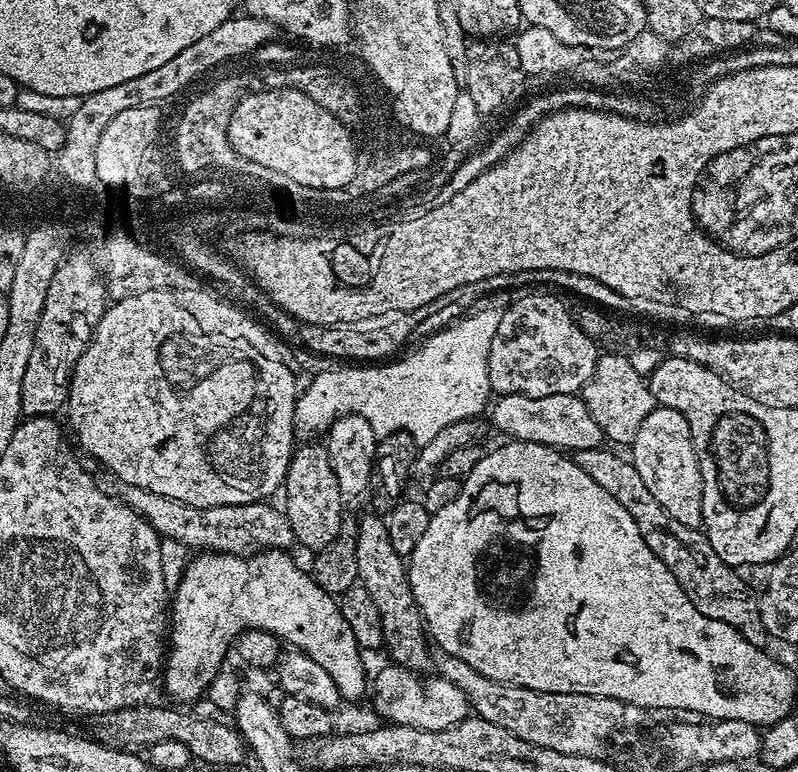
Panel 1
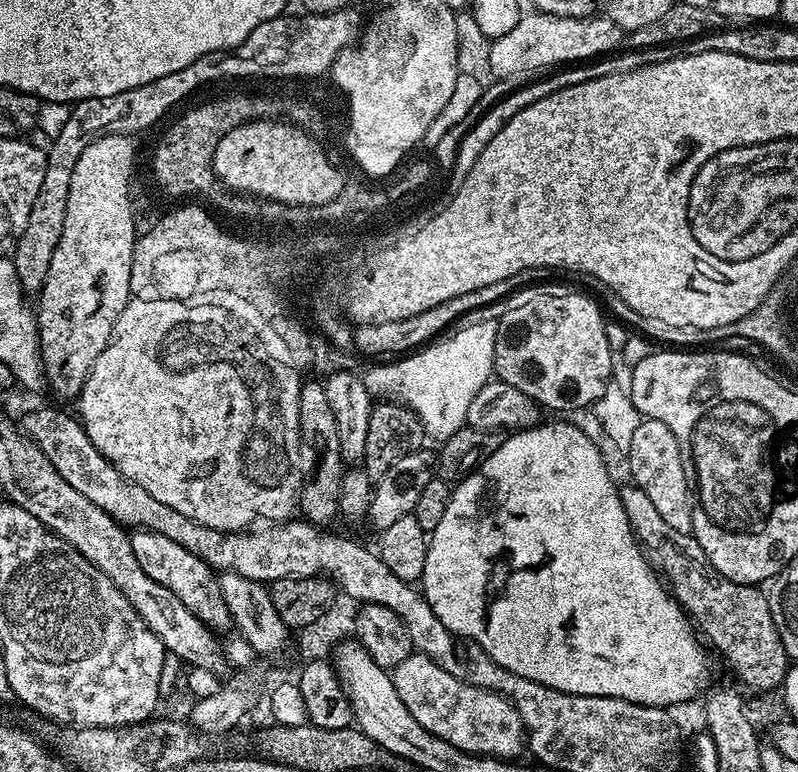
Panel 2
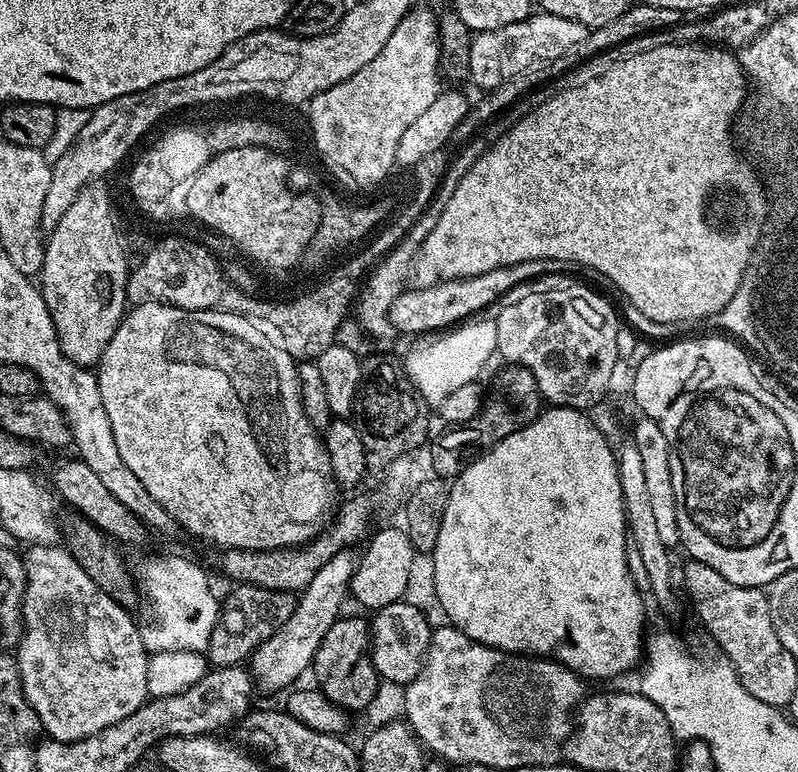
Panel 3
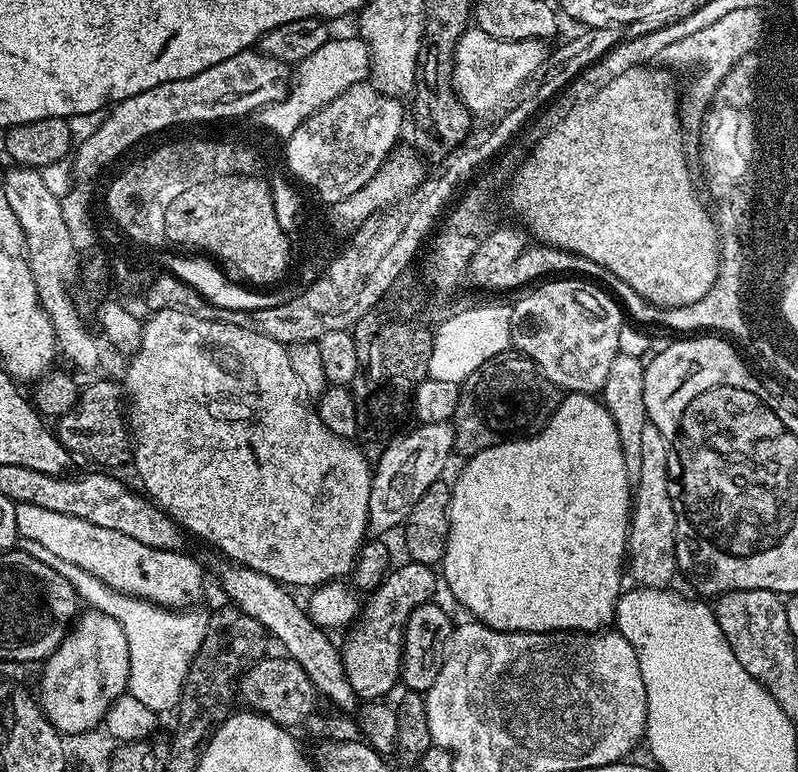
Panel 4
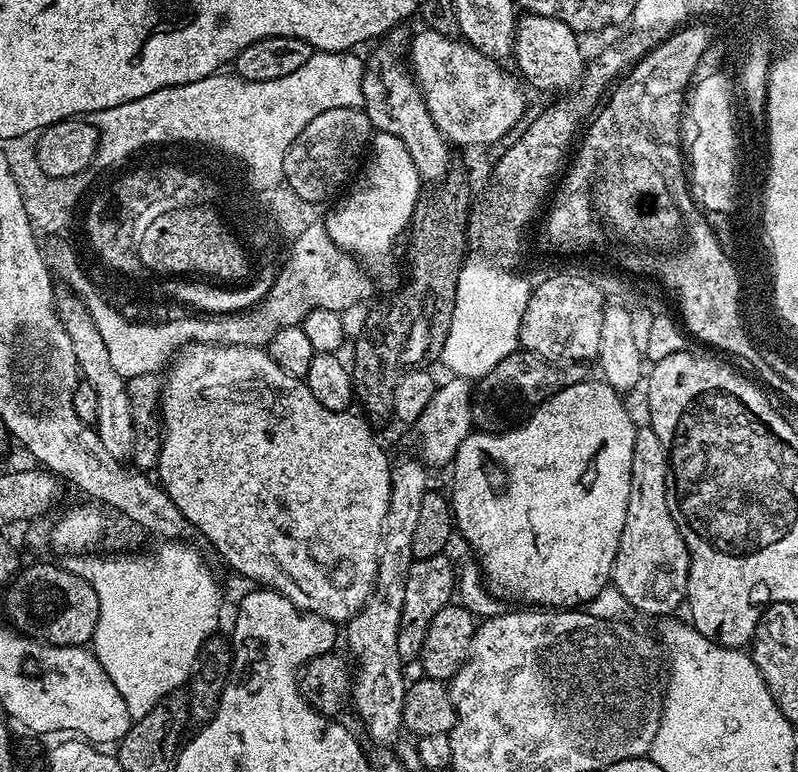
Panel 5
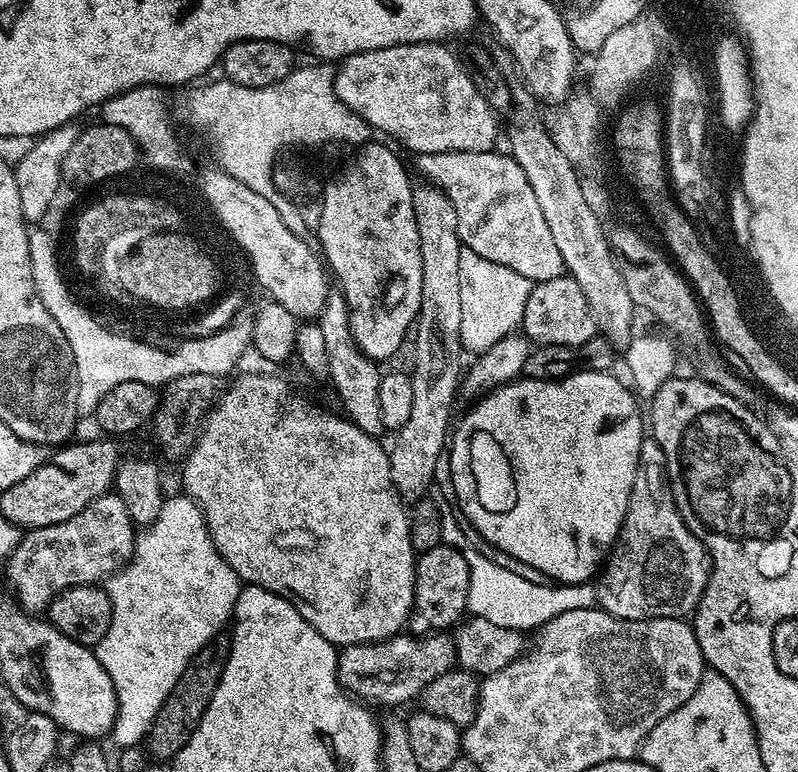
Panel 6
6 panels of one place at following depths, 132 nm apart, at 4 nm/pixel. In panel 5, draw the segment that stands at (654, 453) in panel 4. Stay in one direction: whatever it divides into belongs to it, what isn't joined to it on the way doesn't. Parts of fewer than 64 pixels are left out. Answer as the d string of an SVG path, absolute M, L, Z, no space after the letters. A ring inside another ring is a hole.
M650 426L637 427L634 438L634 458L630 462L630 502L626 506L626 526L622 526L622 538L618 538L618 554L612 567L611 587L616 588L622 598L626 598L629 609L645 612L648 616L668 618L676 607L685 603L690 578L690 554L682 534L672 517L668 505L668 481L670 465L668 448L654 434Z

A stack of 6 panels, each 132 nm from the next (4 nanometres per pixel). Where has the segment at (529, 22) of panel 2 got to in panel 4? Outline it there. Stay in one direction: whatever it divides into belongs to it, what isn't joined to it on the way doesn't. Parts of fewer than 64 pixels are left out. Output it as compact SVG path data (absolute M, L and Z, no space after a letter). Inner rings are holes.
M470 26L457 40L456 53L453 55L453 86L471 113L495 113L509 103L510 94L519 92L521 86L539 70L549 51L549 45L543 40L503 40L486 34L478 26Z

